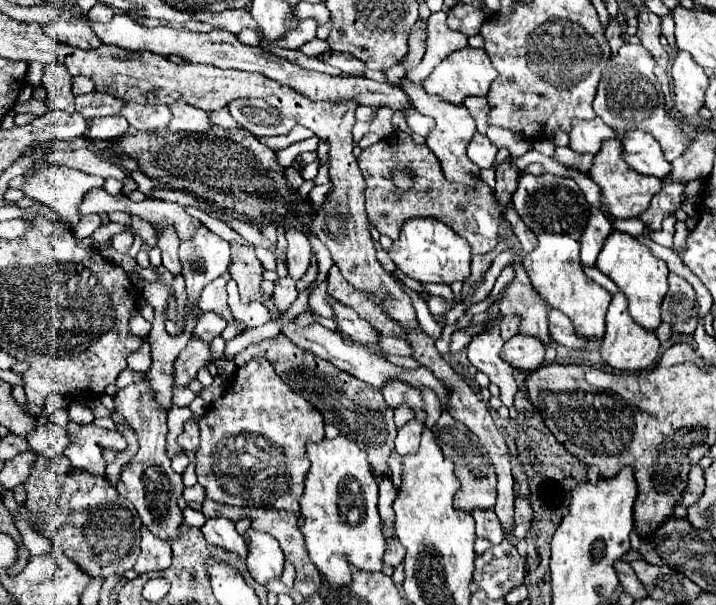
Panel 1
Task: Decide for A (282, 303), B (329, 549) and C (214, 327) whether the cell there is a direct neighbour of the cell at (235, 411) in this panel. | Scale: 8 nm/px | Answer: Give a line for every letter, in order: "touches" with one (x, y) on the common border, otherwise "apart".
A: apart
B: touches (306, 474)
C: apart

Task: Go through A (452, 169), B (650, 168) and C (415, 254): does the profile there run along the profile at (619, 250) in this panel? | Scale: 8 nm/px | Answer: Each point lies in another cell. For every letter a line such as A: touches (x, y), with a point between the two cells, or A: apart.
A: apart
B: apart
C: apart

